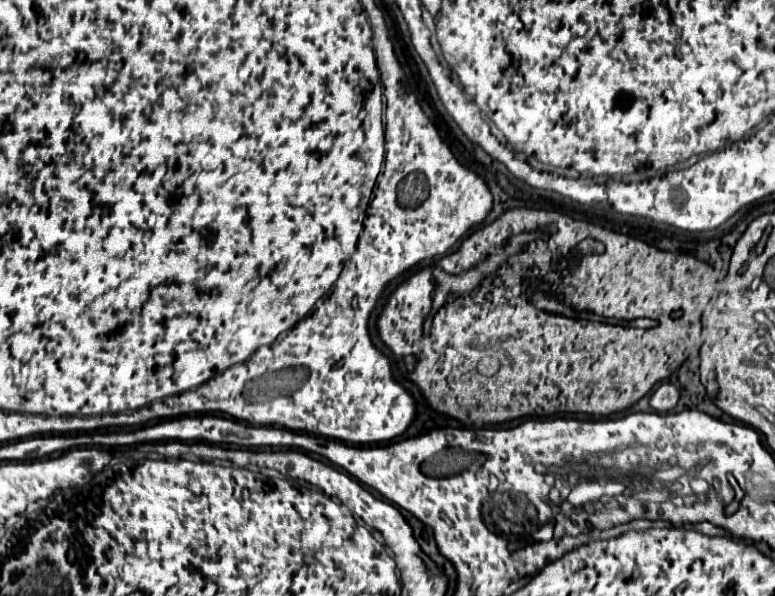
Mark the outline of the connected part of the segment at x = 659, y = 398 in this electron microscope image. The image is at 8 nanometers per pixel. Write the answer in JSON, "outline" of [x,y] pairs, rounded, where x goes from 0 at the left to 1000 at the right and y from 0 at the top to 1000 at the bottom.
{"outline":[[[853,644],[848,654],[845,654],[845,661],[840,664],[840,681],[843,681],[843,688],[848,688],[848,691],[863,691],[863,688],[868,688],[871,681],[874,681],[874,674],[876,674],[876,654],[868,648],[868,644]]]}

